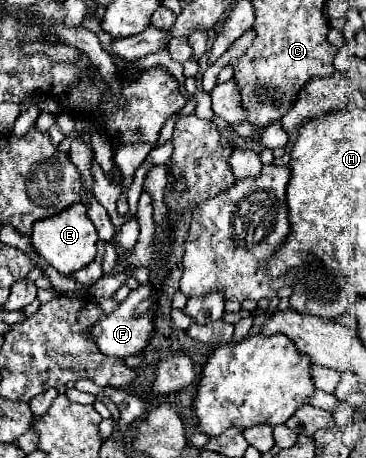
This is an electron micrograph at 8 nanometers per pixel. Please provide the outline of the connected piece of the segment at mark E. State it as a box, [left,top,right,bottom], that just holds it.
[31,203,97,273]

